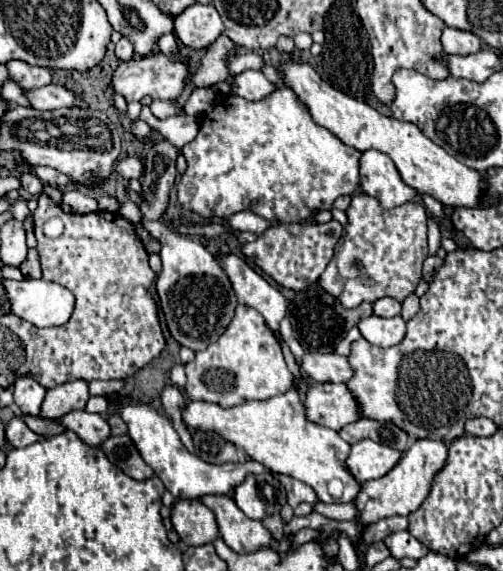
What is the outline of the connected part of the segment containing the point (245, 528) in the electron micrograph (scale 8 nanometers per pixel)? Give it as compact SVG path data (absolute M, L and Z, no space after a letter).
M205 495L201 501L215 513L219 533L223 541L237 553L257 551L261 545L273 545L271 533L263 527L261 521L249 519L231 497L227 495Z

